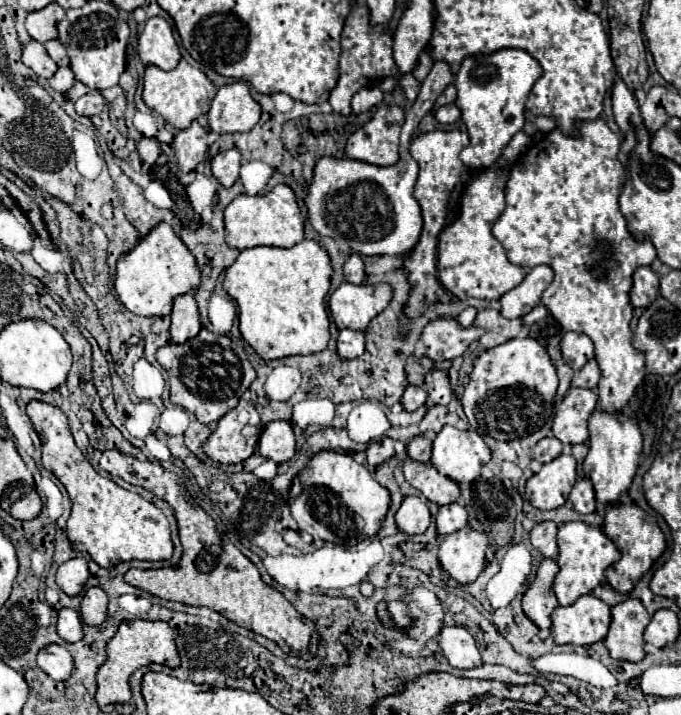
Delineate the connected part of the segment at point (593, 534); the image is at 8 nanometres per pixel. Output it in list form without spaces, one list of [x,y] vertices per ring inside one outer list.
[[[571,521],[563,523],[557,533],[557,543],[559,543],[559,573],[553,583],[553,591],[559,599],[559,605],[571,605],[575,603],[581,595],[591,593],[597,585],[603,583],[603,573],[605,569],[621,559],[619,549],[615,543],[603,533],[601,527],[591,527],[581,521]]]

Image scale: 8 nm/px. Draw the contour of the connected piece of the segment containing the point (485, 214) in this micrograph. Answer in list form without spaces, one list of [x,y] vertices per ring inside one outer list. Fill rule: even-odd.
[[[487,167],[471,171],[471,181],[461,195],[461,213],[439,235],[437,247],[437,277],[441,285],[457,299],[499,299],[523,281],[523,269],[509,263],[505,249],[493,237],[491,227],[505,207],[505,185],[509,179],[507,169]]]

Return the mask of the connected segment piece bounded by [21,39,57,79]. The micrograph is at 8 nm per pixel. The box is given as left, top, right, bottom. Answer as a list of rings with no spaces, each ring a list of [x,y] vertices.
[[[31,39],[29,43],[25,43],[23,45],[23,63],[27,65],[27,67],[31,67],[39,77],[45,77],[45,79],[49,79],[55,71],[57,71],[57,65],[51,61],[51,57],[47,55],[47,51],[45,51],[45,47],[43,47],[43,43],[39,43],[39,41],[35,41],[35,39]]]

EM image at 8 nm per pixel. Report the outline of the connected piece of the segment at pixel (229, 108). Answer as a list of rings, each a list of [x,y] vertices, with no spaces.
[[[245,81],[219,87],[207,113],[211,131],[223,131],[223,133],[249,131],[257,125],[259,115],[261,107],[251,97],[251,91]]]

